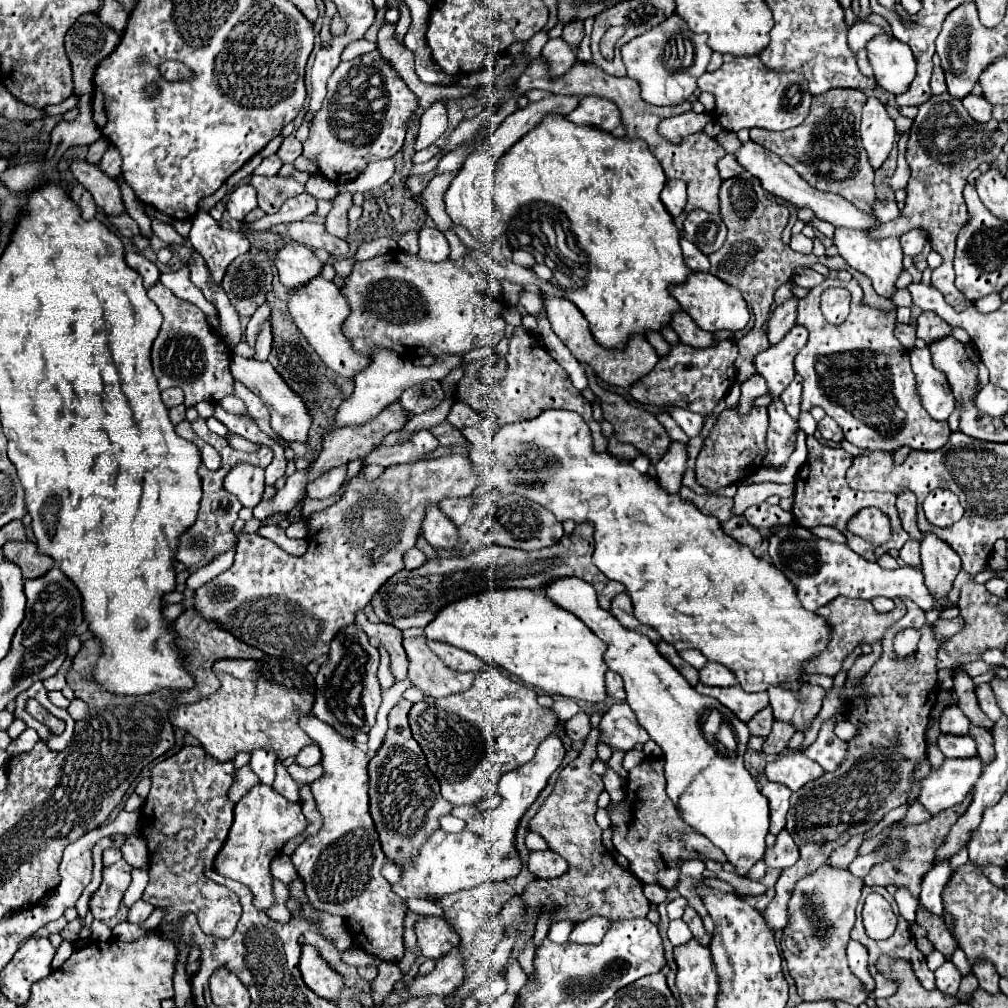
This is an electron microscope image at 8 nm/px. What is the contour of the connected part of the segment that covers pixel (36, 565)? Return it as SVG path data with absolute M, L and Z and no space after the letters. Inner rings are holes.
M9 541L3 545L3 551L5 551L7 561L13 561L15 565L21 567L25 579L41 577L43 573L47 573L47 569L51 569L55 565L49 555L39 553L37 543L33 543L33 541L21 541L21 543Z

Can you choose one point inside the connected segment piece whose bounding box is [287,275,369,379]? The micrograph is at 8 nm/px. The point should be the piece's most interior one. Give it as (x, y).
(318, 308)

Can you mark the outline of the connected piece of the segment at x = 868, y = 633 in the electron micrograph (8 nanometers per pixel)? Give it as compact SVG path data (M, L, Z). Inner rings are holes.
M835 597L835 601L823 605L817 609L817 615L821 615L827 625L831 627L831 635L829 635L829 643L827 647L811 657L803 667L807 671L807 675L817 675L817 673L823 673L823 675L829 675L829 677L835 677L841 669L841 661L853 653L853 649L859 645L859 643L867 643L867 645L873 645L875 641L883 641L885 637L885 631L893 627L893 623L897 619L901 619L905 615L905 607L895 607L893 611L889 613L877 613L871 605L871 601L863 601L863 599L851 599L851 597Z

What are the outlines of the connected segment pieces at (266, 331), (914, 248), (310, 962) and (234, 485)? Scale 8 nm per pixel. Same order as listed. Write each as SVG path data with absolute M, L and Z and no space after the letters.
M265 321L263 329L257 337L257 343L255 343L255 359L267 361L269 351L271 351L271 327L269 327L269 321Z
M913 229L905 235L901 235L901 247L903 247L903 255L909 255L909 257L917 257L923 247L925 247L927 239L921 235L919 229Z
M303 943L299 971L305 985L323 999L337 999L343 993L343 975L337 973L319 953L317 947Z
M235 463L225 477L225 489L239 497L243 507L255 507L265 491L265 469L251 463Z

